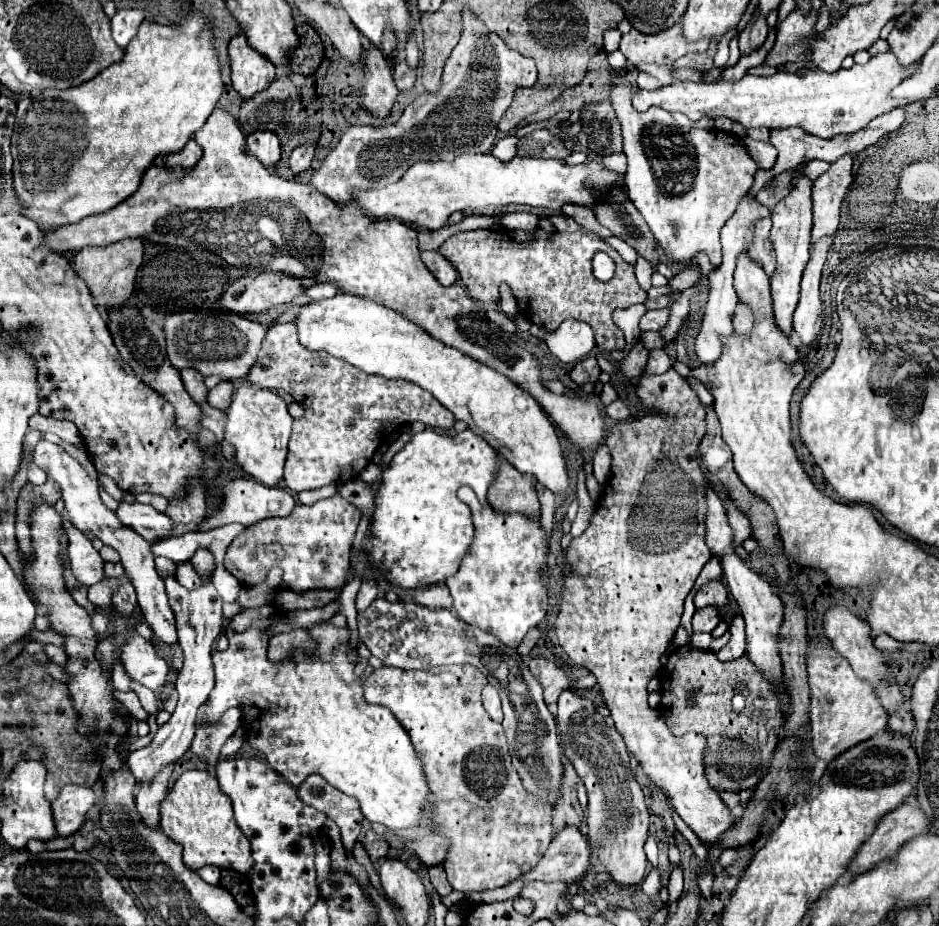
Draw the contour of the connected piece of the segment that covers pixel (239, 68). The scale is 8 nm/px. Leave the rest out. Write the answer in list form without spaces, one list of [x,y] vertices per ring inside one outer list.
[[[238,33],[230,41],[230,67],[232,87],[240,93],[242,99],[264,91],[276,77],[274,65],[248,45],[244,33]]]

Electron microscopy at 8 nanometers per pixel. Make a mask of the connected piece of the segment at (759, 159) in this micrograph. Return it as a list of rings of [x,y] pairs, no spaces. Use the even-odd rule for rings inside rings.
[[[750,137],[744,139],[744,145],[760,169],[772,169],[774,167],[776,157],[778,157],[778,151],[774,145],[764,143],[764,141],[754,141]]]

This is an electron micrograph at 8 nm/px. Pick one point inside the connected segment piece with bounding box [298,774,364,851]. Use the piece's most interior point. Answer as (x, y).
(345, 810)

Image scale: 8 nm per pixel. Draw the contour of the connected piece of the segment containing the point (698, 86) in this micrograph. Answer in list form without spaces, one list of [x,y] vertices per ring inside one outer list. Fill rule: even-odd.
[[[891,51],[872,56],[866,64],[854,63],[850,69],[838,69],[836,73],[824,73],[818,69],[808,69],[804,75],[778,71],[772,77],[752,77],[744,75],[740,81],[728,83],[718,79],[716,83],[684,83],[674,81],[660,91],[640,91],[634,95],[632,105],[638,111],[646,111],[656,105],[666,111],[682,111],[690,121],[700,121],[702,115],[708,117],[728,117],[736,119],[746,129],[750,127],[802,127],[806,133],[816,137],[834,137],[840,133],[854,133],[864,129],[874,117],[884,115],[894,107],[904,107],[910,101],[894,99],[892,89],[904,79],[916,73],[918,65],[902,67]],[[860,79],[864,91],[860,89]]]

